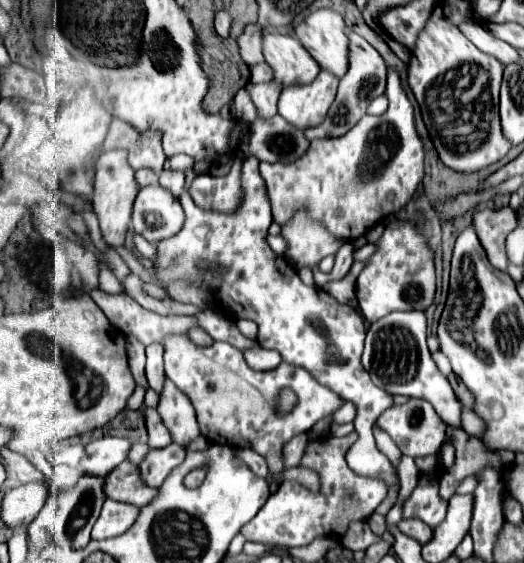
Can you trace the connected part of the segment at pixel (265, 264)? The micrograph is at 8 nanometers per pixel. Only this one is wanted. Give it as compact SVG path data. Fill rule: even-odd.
M246 158L242 162L242 190L244 198L236 212L220 214L216 210L204 210L194 204L194 200L184 192L180 200L184 200L186 222L184 228L168 240L160 240L156 244L158 256L154 262L154 274L160 282L200 278L200 286L206 286L216 302L216 308L226 312L230 318L234 312L232 306L244 306L246 316L258 324L258 344L268 350L276 350L282 356L282 362L300 366L308 370L316 382L328 386L342 400L350 400L358 408L358 416L354 420L358 440L346 453L346 461L350 469L360 476L370 476L382 480L388 486L386 500L376 508L378 514L386 516L398 498L398 474L388 458L376 448L372 432L376 418L392 406L392 396L384 390L376 388L362 368L360 356L366 338L366 326L356 308L348 304L340 304L336 298L326 294L320 288L306 286L296 270L290 270L288 262L272 252L266 242L268 226L272 224L270 202L264 190L264 180L258 172L258 160ZM200 262L214 264L218 270L202 268Z

